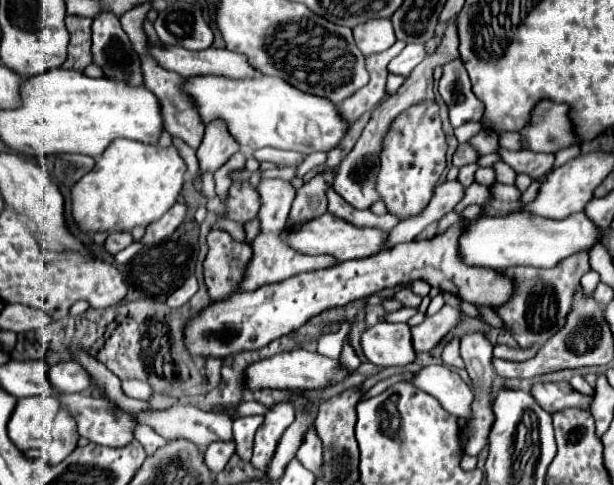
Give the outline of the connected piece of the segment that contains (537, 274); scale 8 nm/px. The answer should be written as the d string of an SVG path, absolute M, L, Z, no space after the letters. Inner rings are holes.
M571 256L571 260L563 260L559 268L551 268L551 270L541 270L541 268L501 270L503 274L515 280L517 290L511 296L511 300L505 306L497 308L495 312L505 320L507 328L511 330L513 338L519 342L521 348L543 344L565 326L567 316L573 310L573 296L579 288L579 280L589 270L591 270L589 256Z

